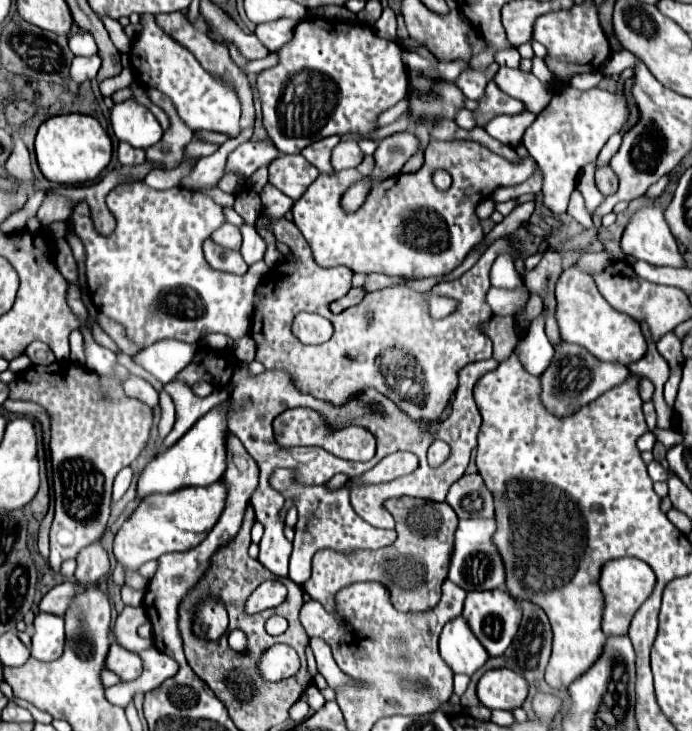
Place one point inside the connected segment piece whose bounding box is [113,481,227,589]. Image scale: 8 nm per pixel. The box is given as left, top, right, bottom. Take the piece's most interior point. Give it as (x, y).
(176, 522)

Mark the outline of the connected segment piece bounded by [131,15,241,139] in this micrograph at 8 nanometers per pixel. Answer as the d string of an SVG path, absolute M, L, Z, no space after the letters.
M141 15L143 31L135 37L133 49L131 49L131 67L135 71L137 81L143 87L155 87L171 101L175 103L175 109L179 117L191 127L191 129L207 129L227 135L229 139L235 139L241 135L239 127L239 115L241 115L241 103L237 93L225 85L221 79L209 75L195 55L181 47L177 41L167 37L163 29L157 27L153 21L153 15Z

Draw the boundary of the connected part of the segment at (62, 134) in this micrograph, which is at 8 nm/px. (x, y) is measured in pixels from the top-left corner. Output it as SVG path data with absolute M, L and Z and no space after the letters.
M55 115L47 119L35 137L35 155L45 179L61 185L79 185L99 177L111 161L111 139L97 119L89 115Z

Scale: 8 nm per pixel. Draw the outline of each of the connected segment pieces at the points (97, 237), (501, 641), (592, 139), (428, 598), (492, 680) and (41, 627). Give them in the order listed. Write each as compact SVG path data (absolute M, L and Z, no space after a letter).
M125 183L117 185L107 195L107 207L117 221L111 235L101 235L91 219L91 209L83 201L73 209L73 227L81 237L87 251L87 285L93 305L107 317L125 325L127 335L141 349L159 339L179 339L187 343L197 343L201 335L223 333L231 339L239 339L251 329L251 309L253 309L253 289L259 285L259 277L265 275L265 261L251 265L245 275L233 275L215 271L203 257L203 241L225 223L223 207L213 199L191 191L185 187L173 189L151 189L147 183Z
M493 589L487 593L467 593L465 599L465 607L463 607L463 617L469 625L469 629L473 631L473 635L479 639L479 643L487 649L487 653L491 657L499 657L505 653L505 649L511 645L517 629L519 629L519 605L515 603L515 599L501 589Z
M563 87L551 99L551 103L537 115L535 123L525 131L523 145L529 155L539 163L543 171L543 201L555 215L567 211L567 201L575 189L579 171L593 159L607 143L607 139L623 129L629 117L625 95L589 89L579 91L575 87Z
M399 497L387 499L383 507L393 515L397 527L397 541L389 547L376 551L357 550L349 555L337 553L333 549L317 551L313 557L313 575L303 585L311 599L319 601L325 611L335 611L335 593L357 581L377 581L389 595L397 611L419 613L433 609L441 597L441 585L447 579L453 535L457 529L457 515L447 503L437 503L429 499Z
M493 669L479 679L477 697L487 709L511 711L525 701L527 683L511 669Z
M39 613L35 617L35 633L31 637L31 657L39 661L55 661L63 653L65 625L63 617Z

